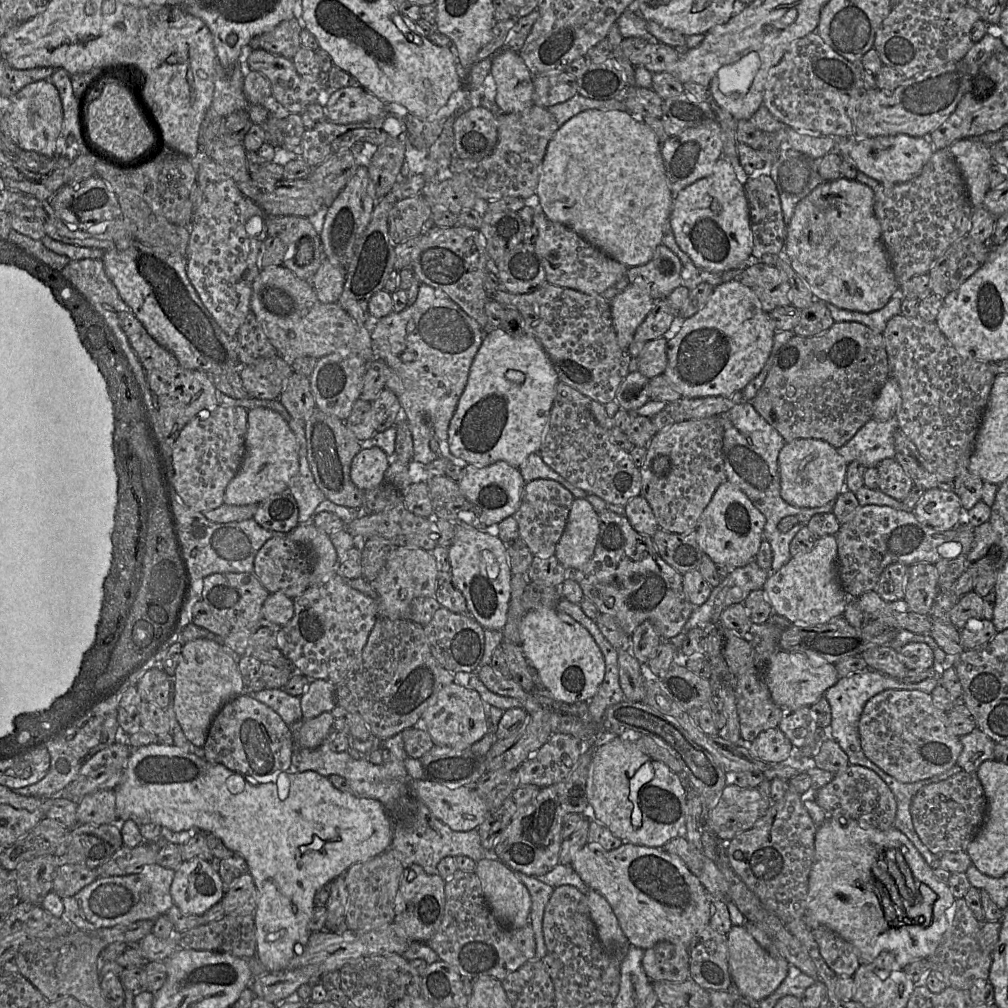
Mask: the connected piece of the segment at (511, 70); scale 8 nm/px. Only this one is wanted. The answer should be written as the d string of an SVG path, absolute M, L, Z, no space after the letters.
M503 49L492 58L495 101L501 113L521 112L533 105L533 75L519 52Z

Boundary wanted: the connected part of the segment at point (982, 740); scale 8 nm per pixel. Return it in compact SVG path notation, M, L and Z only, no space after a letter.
M978 727L960 738L962 751L957 759L963 771L977 772L979 766L988 760L995 760L995 742Z

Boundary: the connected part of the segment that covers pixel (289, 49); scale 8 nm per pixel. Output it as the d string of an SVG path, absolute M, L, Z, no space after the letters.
M294 17L260 35L259 48L275 55L293 59L301 46L301 27Z

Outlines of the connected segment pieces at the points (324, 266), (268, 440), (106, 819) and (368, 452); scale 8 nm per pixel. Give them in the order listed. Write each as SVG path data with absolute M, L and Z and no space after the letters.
M323 259L312 279L312 286L320 302L337 302L345 284L346 268Z
M269 408L248 411L245 455L238 472L228 484L224 504L243 506L259 504L288 489L299 471L298 444L286 420Z
M101 790L84 796L76 811L78 824L111 824L119 822L114 790Z
M381 448L362 449L352 460L350 478L362 491L375 488L384 481L389 464L390 458Z

